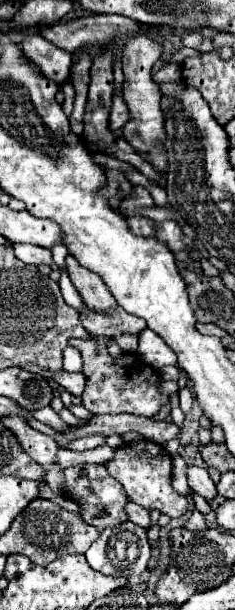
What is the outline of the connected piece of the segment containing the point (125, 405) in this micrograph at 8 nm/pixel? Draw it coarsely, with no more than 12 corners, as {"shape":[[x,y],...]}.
{"shape":[[108,338],[72,342],[92,414],[152,418],[166,394],[136,354],[110,358]]}

